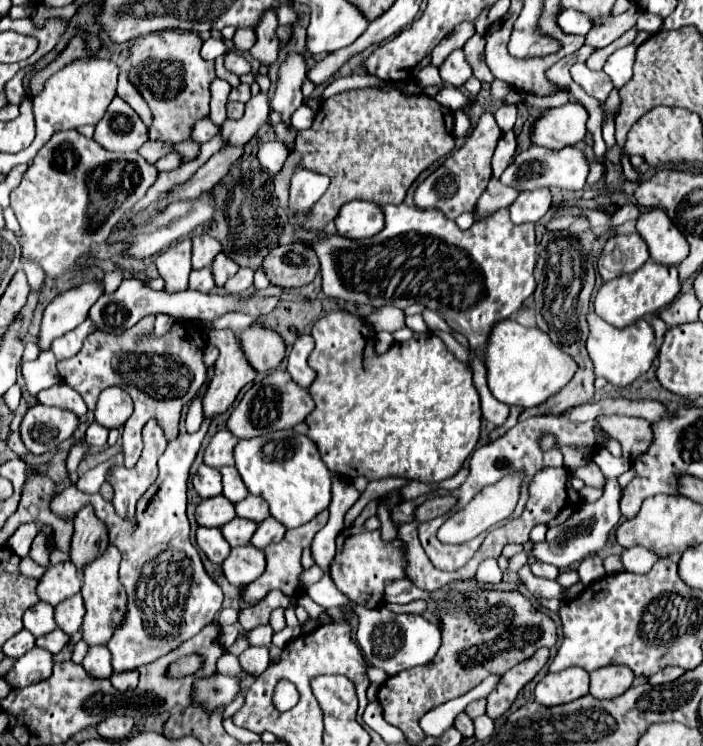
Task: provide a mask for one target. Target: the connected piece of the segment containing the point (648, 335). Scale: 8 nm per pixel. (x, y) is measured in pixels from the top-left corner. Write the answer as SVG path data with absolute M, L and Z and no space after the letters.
M590 311L588 313L588 327L590 327L590 333L586 339L586 349L588 349L588 355L594 363L596 377L604 377L614 387L626 387L650 369L658 349L654 347L654 331L644 319L638 319L636 323L632 323L624 329L618 329L618 327L608 325L594 311Z

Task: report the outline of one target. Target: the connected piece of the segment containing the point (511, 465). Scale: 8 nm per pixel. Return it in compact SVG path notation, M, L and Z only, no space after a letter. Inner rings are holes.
M542 415L542 417L532 417L528 421L518 421L506 435L498 437L496 441L492 441L488 445L478 447L472 453L472 457L470 457L470 473L468 473L466 481L458 489L451 492L452 495L458 497L459 506L456 506L455 510L463 509L468 504L468 501L472 501L472 497L478 491L482 491L486 485L492 485L492 483L500 481L510 471L523 471L526 479L521 489L520 499L514 510L514 518L519 517L529 498L528 483L530 484L532 477L544 467L560 467L562 465L562 453L560 453L562 445L588 445L592 451L602 447L602 437L598 437L594 433L594 425L596 425L596 421L570 423L570 421L564 421L560 417L552 417L552 415ZM544 433L554 435L558 445L548 449L548 451L542 451L540 449L540 437Z

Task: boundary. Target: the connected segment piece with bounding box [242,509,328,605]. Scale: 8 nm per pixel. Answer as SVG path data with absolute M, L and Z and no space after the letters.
M324 509L322 513L318 513L318 515L316 515L312 521L308 521L306 525L300 525L300 527L296 527L296 529L288 529L282 541L268 545L268 547L264 549L264 553L266 553L266 571L264 571L256 581L248 583L248 585L242 589L242 599L244 599L248 605L256 605L256 603L260 603L260 601L262 601L270 591L274 591L274 589L282 591L286 597L300 597L300 595L304 593L302 579L300 579L300 575L302 575L302 571L304 571L302 563L300 563L302 551L312 545L316 533L318 533L326 523L328 523L328 509Z

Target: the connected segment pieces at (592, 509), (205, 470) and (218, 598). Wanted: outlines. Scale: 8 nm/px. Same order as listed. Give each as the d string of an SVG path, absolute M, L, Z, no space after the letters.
M598 449L594 453L594 459L592 461L606 475L606 487L604 487L602 497L598 501L594 501L594 503L582 503L576 509L576 513L572 513L572 517L568 521L556 525L552 529L548 529L546 539L532 545L530 555L532 555L534 561L548 563L548 565L554 565L558 569L566 569L566 567L572 567L572 565L584 561L590 555L596 555L596 551L600 551L600 549L606 547L608 537L610 537L610 531L618 525L618 521L622 517L622 513L620 513L620 487L616 483L616 477L622 475L624 471L628 471L630 469L630 463L624 461L624 459L612 457L608 449Z
M200 465L192 483L194 483L194 489L200 495L200 499L216 497L222 493L222 475L218 469L212 469L208 465Z
M208 419L194 435L180 435L168 445L158 461L158 479L138 501L136 527L124 527L126 521L114 513L110 501L100 493L88 495L74 485L62 489L52 499L52 511L60 517L74 517L74 513L90 503L96 515L110 529L110 543L122 553L120 583L128 593L128 605L124 621L116 627L116 633L108 641L112 653L112 669L116 673L138 669L152 663L158 657L170 653L180 643L194 637L202 627L214 621L222 605L222 589L208 577L200 561L198 551L190 543L190 523L186 517L186 483L190 465L200 449L202 437L208 429Z

